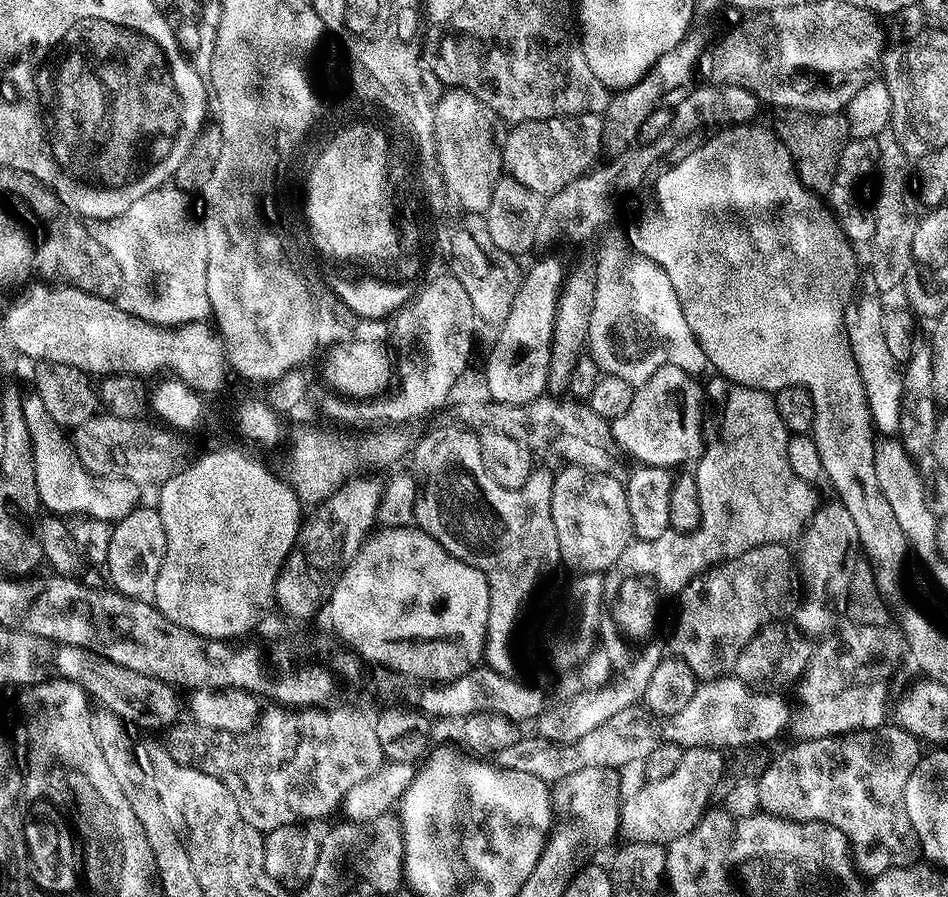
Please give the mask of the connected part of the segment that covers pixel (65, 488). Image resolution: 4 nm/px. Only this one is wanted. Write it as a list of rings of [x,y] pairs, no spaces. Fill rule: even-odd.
[[[34,390],[27,391],[23,398],[23,413],[26,426],[30,430],[32,452],[35,458],[35,482],[41,507],[51,515],[69,518],[72,514],[86,514],[102,522],[115,524],[128,517],[135,508],[139,507],[142,493],[139,487],[121,476],[95,475],[94,490],[87,490],[87,473],[75,462],[69,443],[64,442],[65,433],[59,429],[42,403],[42,398]]]

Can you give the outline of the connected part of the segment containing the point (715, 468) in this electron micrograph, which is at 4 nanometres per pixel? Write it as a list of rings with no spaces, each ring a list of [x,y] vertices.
[[[715,378],[706,384],[706,396],[709,401],[716,400],[716,409],[711,409],[710,423],[706,428],[706,435],[704,437],[704,447],[695,461],[696,472],[694,471],[694,479],[696,481],[696,497],[700,503],[700,525],[690,533],[667,531],[663,532],[658,538],[653,540],[637,540],[633,539],[628,546],[628,556],[644,556],[644,552],[648,552],[648,564],[644,564],[644,572],[648,572],[648,580],[640,580],[640,584],[644,588],[648,588],[650,594],[658,594],[658,598],[662,602],[658,604],[667,605],[669,602],[675,601],[677,597],[683,593],[684,589],[697,579],[701,574],[708,571],[710,568],[716,567],[718,564],[724,563],[725,560],[733,560],[735,556],[746,554],[755,548],[763,548],[765,546],[776,546],[781,542],[779,540],[788,540],[791,538],[799,537],[802,528],[801,526],[807,525],[808,521],[816,515],[818,511],[818,503],[816,504],[816,492],[812,489],[813,485],[809,481],[795,476],[791,470],[783,470],[780,472],[780,464],[787,461],[788,458],[788,441],[790,433],[788,428],[778,418],[778,410],[776,409],[776,401],[769,393],[763,392],[760,388],[741,388],[733,386],[729,381],[723,378]]]

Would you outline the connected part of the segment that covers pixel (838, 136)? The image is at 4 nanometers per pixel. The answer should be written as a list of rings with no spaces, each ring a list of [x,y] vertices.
[[[789,108],[779,113],[774,135],[780,141],[791,167],[804,187],[813,194],[827,194],[834,182],[840,152],[849,139],[847,123],[839,115],[803,112]]]

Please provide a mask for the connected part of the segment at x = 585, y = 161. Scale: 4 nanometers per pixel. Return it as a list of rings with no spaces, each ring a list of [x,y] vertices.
[[[559,116],[549,120],[525,120],[515,125],[509,131],[512,133],[502,140],[503,171],[542,198],[558,194],[568,182],[593,167],[592,158],[600,146],[602,124],[599,119],[587,120],[581,122],[571,116]]]

